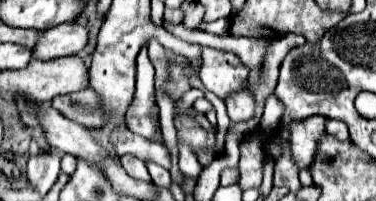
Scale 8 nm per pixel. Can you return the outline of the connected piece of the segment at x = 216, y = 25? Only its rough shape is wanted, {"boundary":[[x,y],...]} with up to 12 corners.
{"boundary":[[227,18],[215,20],[211,24],[201,22],[199,28],[225,36],[229,28]]}

